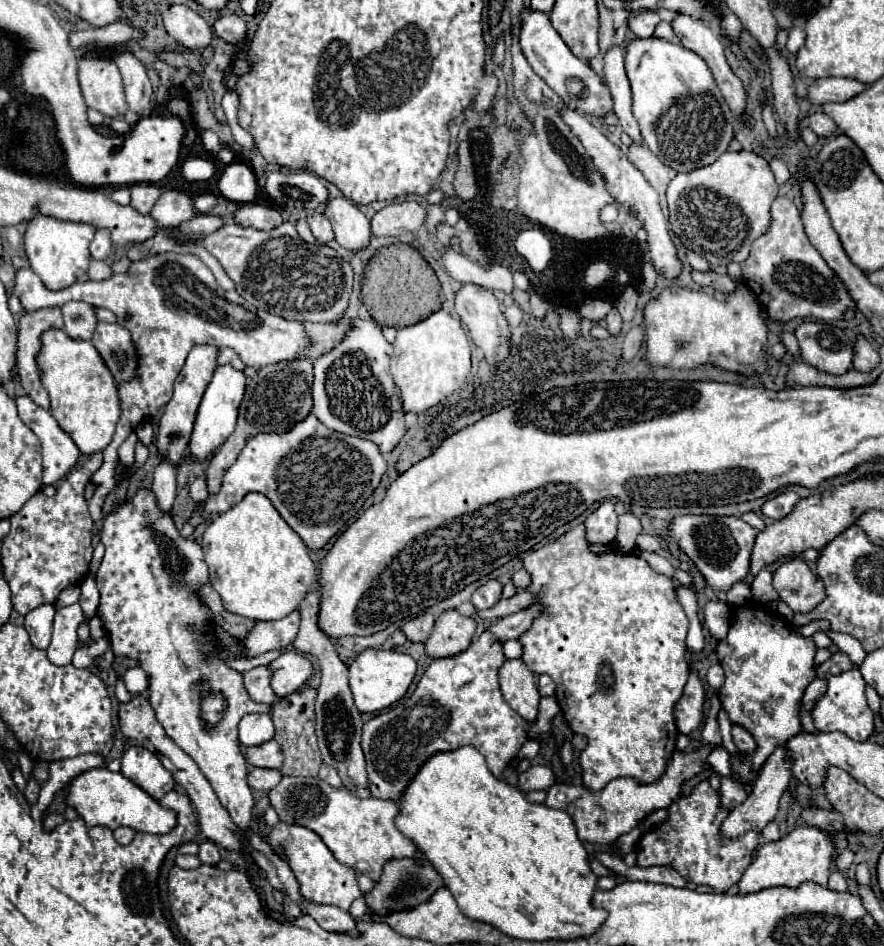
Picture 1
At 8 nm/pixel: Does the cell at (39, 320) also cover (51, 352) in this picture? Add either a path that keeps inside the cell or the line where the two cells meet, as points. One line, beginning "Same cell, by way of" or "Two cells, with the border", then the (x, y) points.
Two cells, with the border (48, 392), (41, 382), (43, 371), (40, 371), (39, 363), (37, 362), (40, 349), (43, 347), (41, 338), (49, 330), (63, 329)

